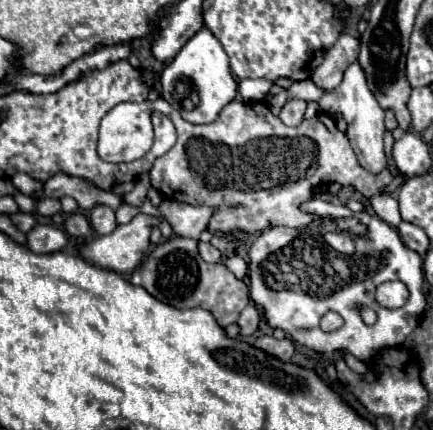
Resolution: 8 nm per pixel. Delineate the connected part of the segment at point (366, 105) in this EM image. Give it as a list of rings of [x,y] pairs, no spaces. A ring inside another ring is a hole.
[[[352,63],[344,73],[342,83],[336,89],[328,91],[318,103],[328,115],[342,115],[344,117],[344,121],[348,123],[346,135],[348,135],[350,145],[358,157],[358,163],[374,175],[382,173],[388,167],[388,159],[384,153],[384,133],[386,133],[384,111],[376,103],[376,97],[372,95],[372,91],[368,91],[368,83],[364,79],[364,71],[360,71],[360,65]]]

